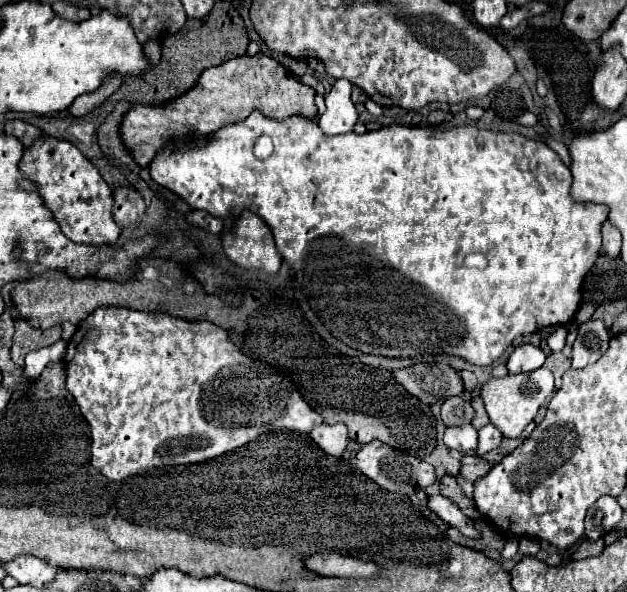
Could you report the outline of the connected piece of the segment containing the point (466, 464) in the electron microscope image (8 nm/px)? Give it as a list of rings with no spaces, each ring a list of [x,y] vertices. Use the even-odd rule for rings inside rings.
[[[465,455],[461,459],[459,477],[463,477],[465,481],[475,481],[475,479],[483,477],[489,469],[491,469],[491,463],[483,461],[481,457],[477,457],[477,455]]]

